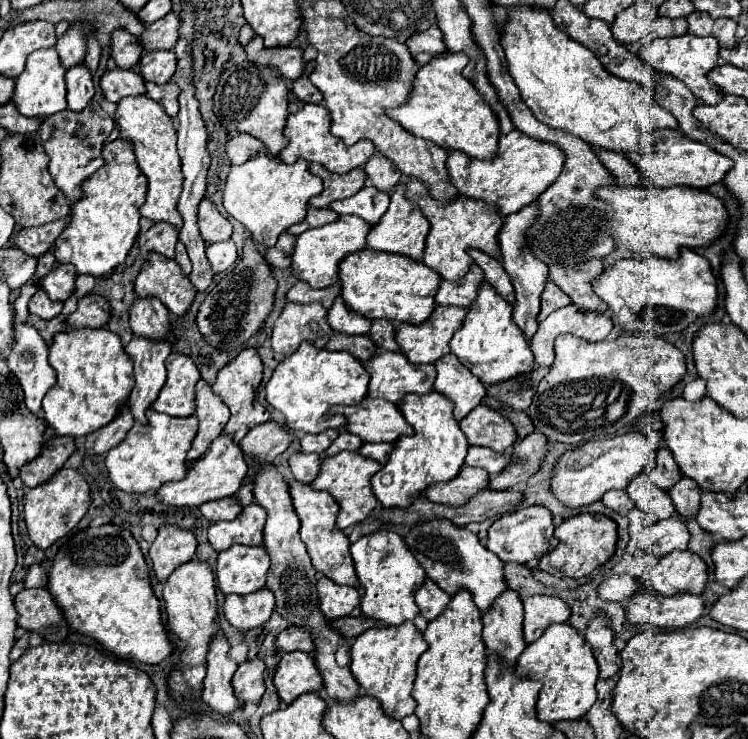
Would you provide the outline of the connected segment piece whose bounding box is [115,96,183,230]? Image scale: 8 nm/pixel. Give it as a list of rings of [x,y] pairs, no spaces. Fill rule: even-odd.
[[[133,96],[117,104],[115,122],[121,130],[121,136],[135,144],[137,164],[149,180],[149,192],[145,204],[141,206],[141,216],[149,218],[151,222],[169,222],[177,230],[181,230],[183,218],[177,210],[177,202],[183,190],[183,174],[181,174],[181,158],[177,154],[177,134],[173,120],[165,114],[165,108],[159,102],[147,96]]]

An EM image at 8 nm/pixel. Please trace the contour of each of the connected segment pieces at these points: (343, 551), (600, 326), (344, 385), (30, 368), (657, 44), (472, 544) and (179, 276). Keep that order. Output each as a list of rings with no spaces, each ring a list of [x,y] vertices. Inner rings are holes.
[[[289,482],[289,490],[291,490],[293,504],[295,504],[295,512],[297,512],[299,520],[301,520],[301,540],[307,546],[313,568],[319,574],[327,576],[329,580],[333,580],[337,584],[353,586],[353,588],[361,590],[359,582],[357,582],[357,576],[355,576],[353,558],[351,558],[351,552],[349,552],[349,538],[335,524],[337,514],[339,514],[337,500],[331,494],[319,492],[313,486],[305,486],[301,482]]]
[[[575,304],[559,308],[543,322],[539,322],[539,330],[531,338],[531,350],[535,354],[535,362],[539,366],[551,366],[555,362],[553,342],[559,334],[573,334],[587,342],[599,342],[607,338],[611,328],[613,322],[607,314],[589,312]]]
[[[303,342],[295,354],[285,358],[273,372],[265,392],[267,402],[285,416],[285,424],[297,432],[321,432],[303,434],[301,448],[305,454],[323,454],[331,442],[339,436],[339,430],[347,426],[341,414],[333,414],[331,408],[341,404],[359,404],[367,396],[369,374],[363,364],[349,352],[331,352],[325,348],[315,348],[311,342]],[[337,428],[337,430],[327,430]]]
[[[31,278],[23,288],[21,288],[21,296],[15,302],[15,320],[13,320],[13,330],[15,330],[15,342],[11,346],[11,352],[7,356],[7,364],[11,368],[11,372],[15,376],[19,376],[19,382],[25,390],[25,404],[33,414],[41,414],[41,400],[43,396],[51,390],[51,386],[55,386],[57,378],[55,378],[55,370],[51,368],[47,356],[49,356],[49,348],[45,344],[45,340],[37,334],[37,330],[33,330],[33,326],[27,324],[29,318],[29,310],[27,310],[27,302],[29,298],[39,290],[39,280]]]
[[[685,34],[685,36],[677,36],[677,38],[655,38],[649,46],[639,48],[639,56],[649,66],[653,66],[657,72],[665,72],[665,74],[681,80],[695,94],[695,98],[701,104],[717,104],[725,98],[723,92],[707,78],[707,72],[717,64],[717,58],[719,58],[719,42],[713,36],[699,38],[693,34]]]
[[[431,520],[431,522],[415,526],[405,536],[405,542],[407,542],[409,550],[413,550],[415,558],[423,564],[427,576],[435,582],[433,584],[427,578],[425,584],[415,592],[415,602],[419,606],[419,612],[427,622],[435,620],[447,608],[451,596],[455,596],[455,592],[459,592],[461,588],[471,592],[473,602],[481,612],[489,610],[493,606],[495,598],[507,590],[503,562],[499,560],[499,556],[493,554],[491,550],[487,550],[485,546],[481,546],[477,534],[473,534],[465,528],[457,528],[447,520]]]
[[[151,254],[135,282],[139,298],[159,298],[175,316],[183,316],[193,304],[195,290],[175,260]]]

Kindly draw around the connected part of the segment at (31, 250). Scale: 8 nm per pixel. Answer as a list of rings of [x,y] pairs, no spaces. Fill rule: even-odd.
[[[69,216],[49,222],[49,224],[41,224],[35,228],[23,228],[17,238],[15,238],[15,246],[25,250],[29,256],[43,256],[45,252],[49,252],[55,246],[55,240],[59,238],[59,234],[67,228],[69,224]]]

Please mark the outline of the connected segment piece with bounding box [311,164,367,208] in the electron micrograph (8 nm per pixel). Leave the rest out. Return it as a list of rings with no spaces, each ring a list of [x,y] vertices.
[[[311,164],[311,174],[323,180],[323,194],[319,194],[317,198],[311,198],[313,208],[329,208],[331,202],[357,194],[367,180],[367,174],[363,172],[363,168],[357,168],[357,170],[351,170],[349,174],[339,176],[317,164]]]

